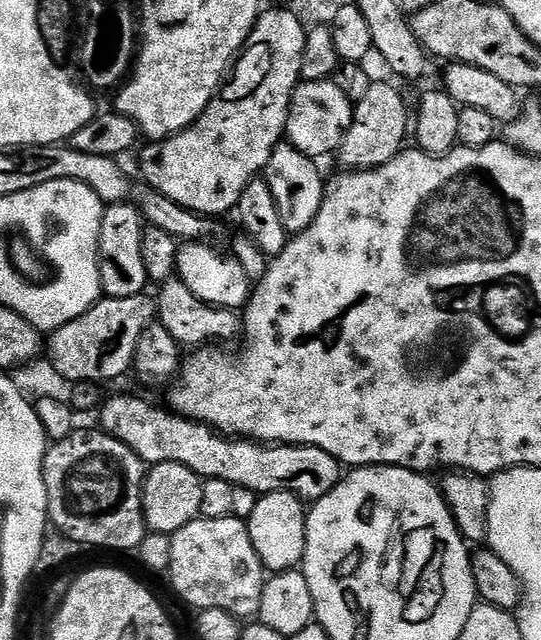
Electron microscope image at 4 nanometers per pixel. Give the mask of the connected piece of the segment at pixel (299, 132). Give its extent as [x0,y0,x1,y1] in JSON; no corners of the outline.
[287,80,353,160]

